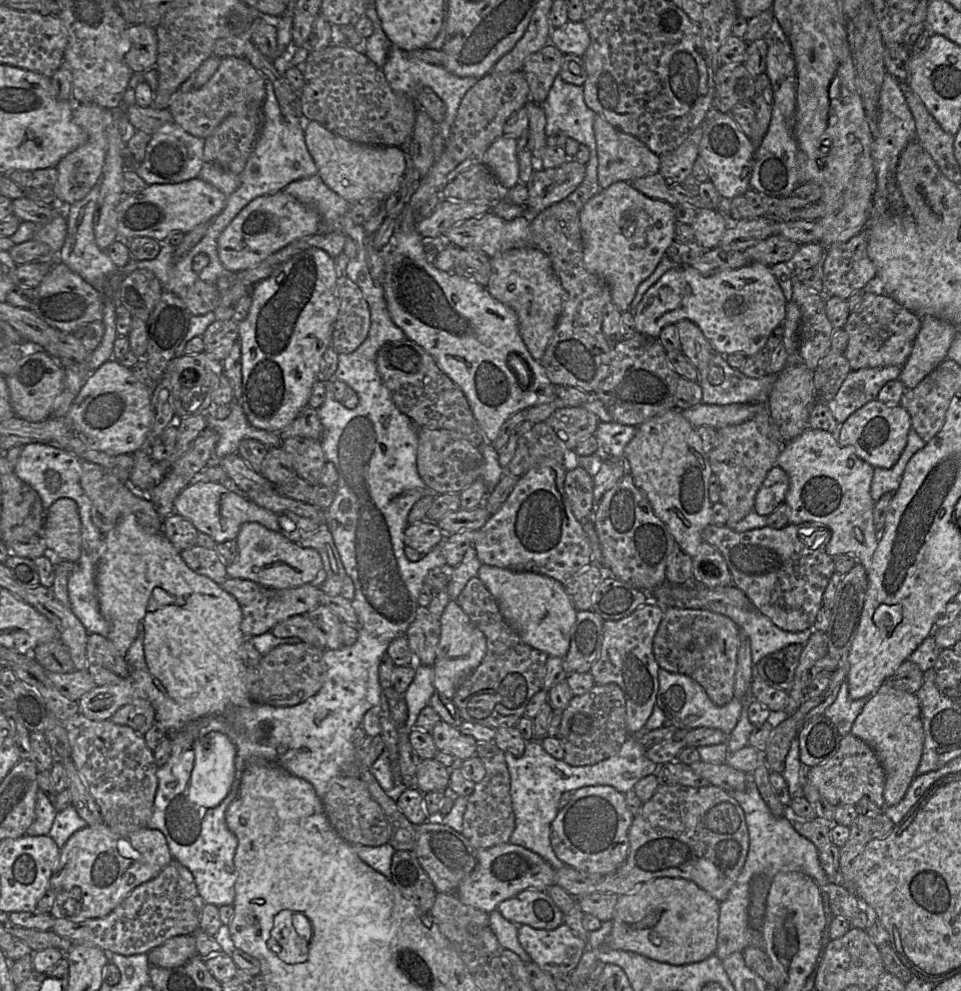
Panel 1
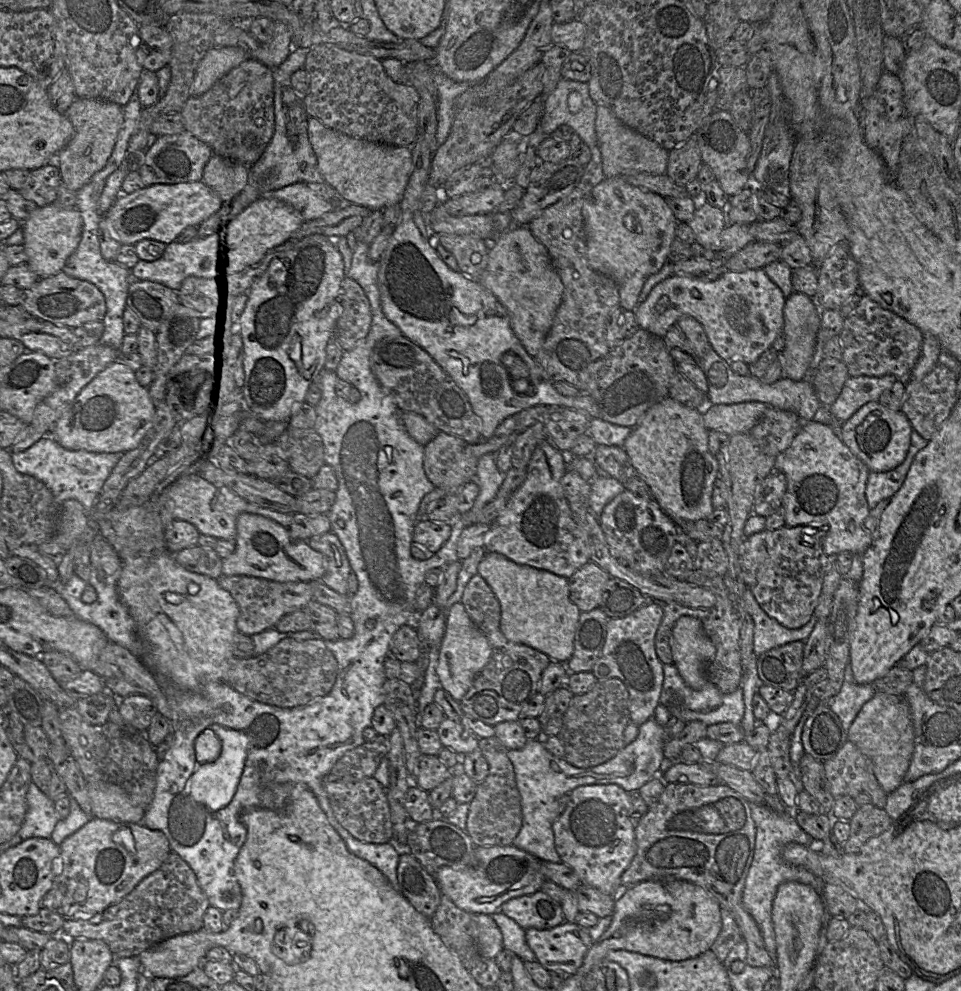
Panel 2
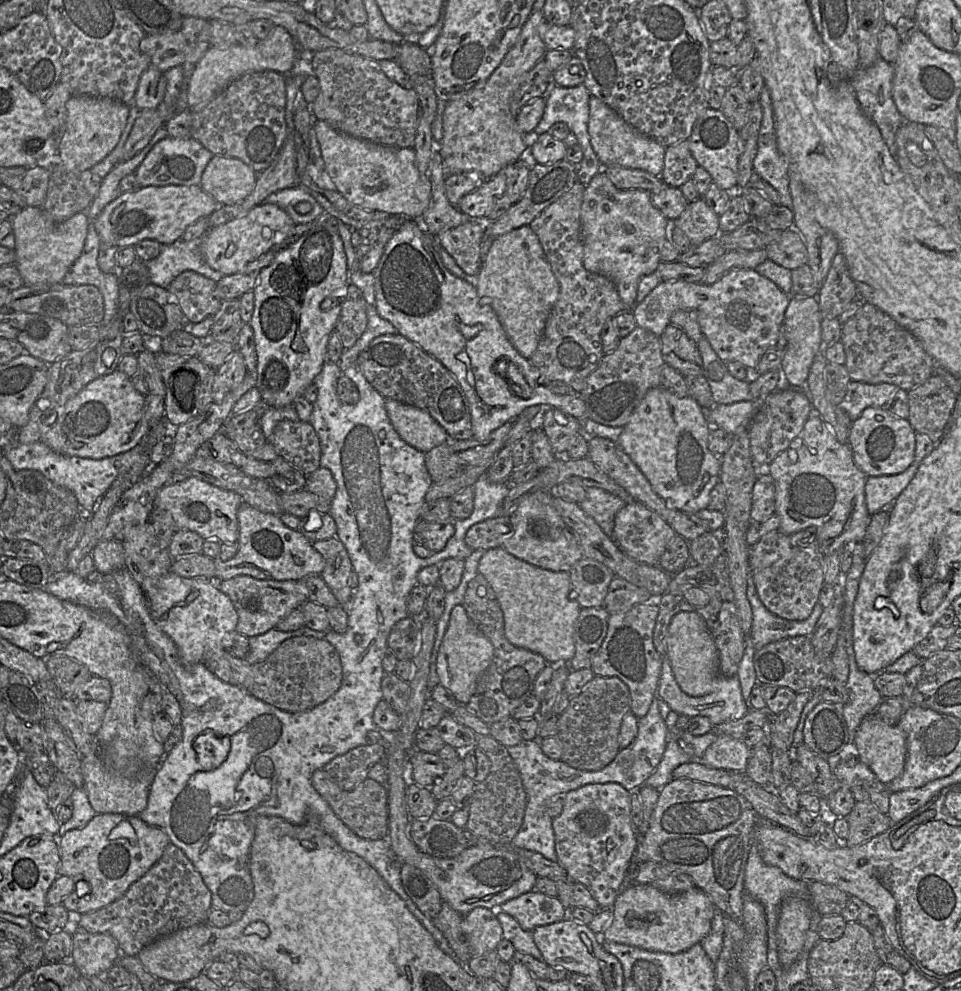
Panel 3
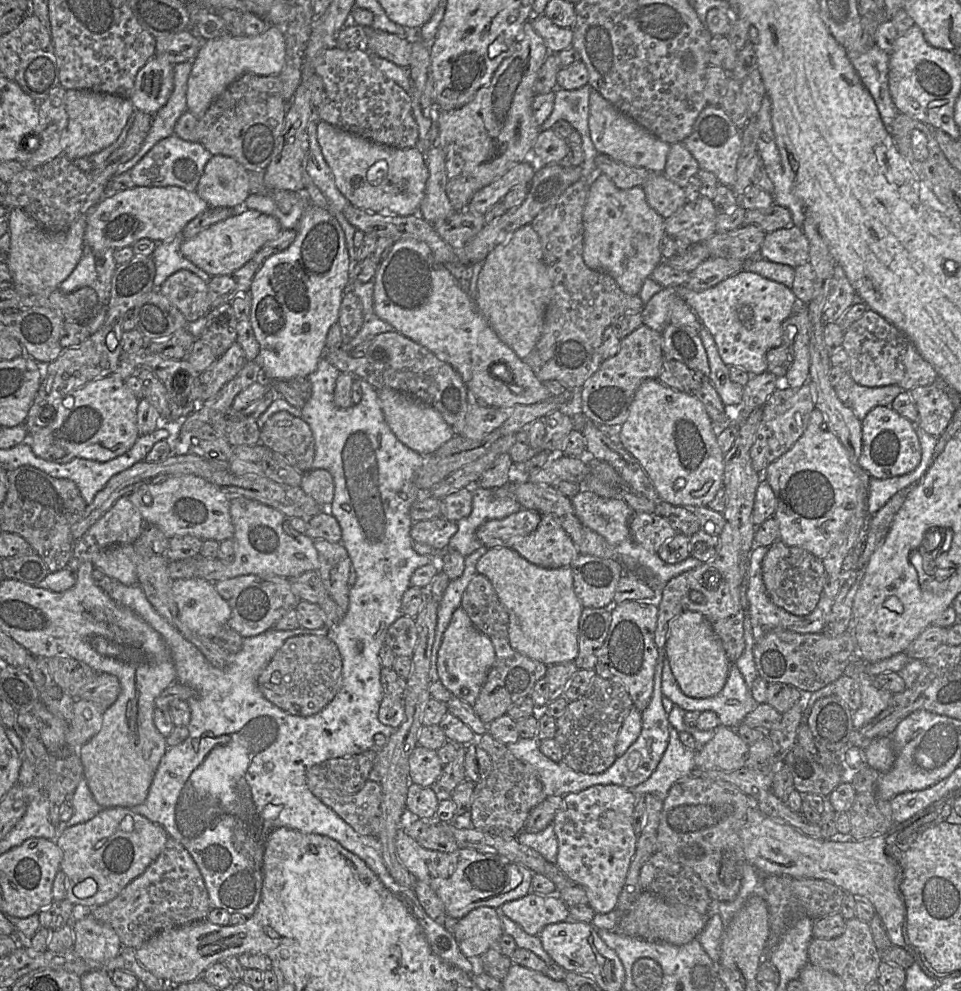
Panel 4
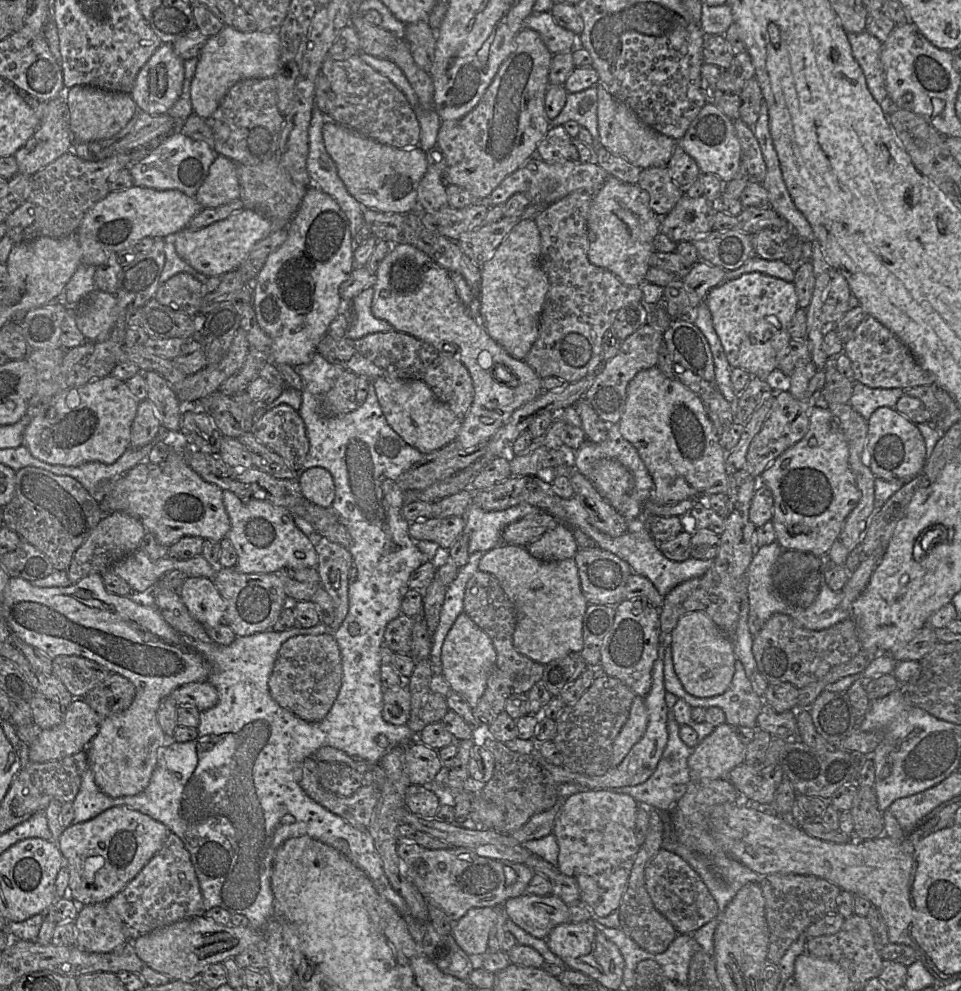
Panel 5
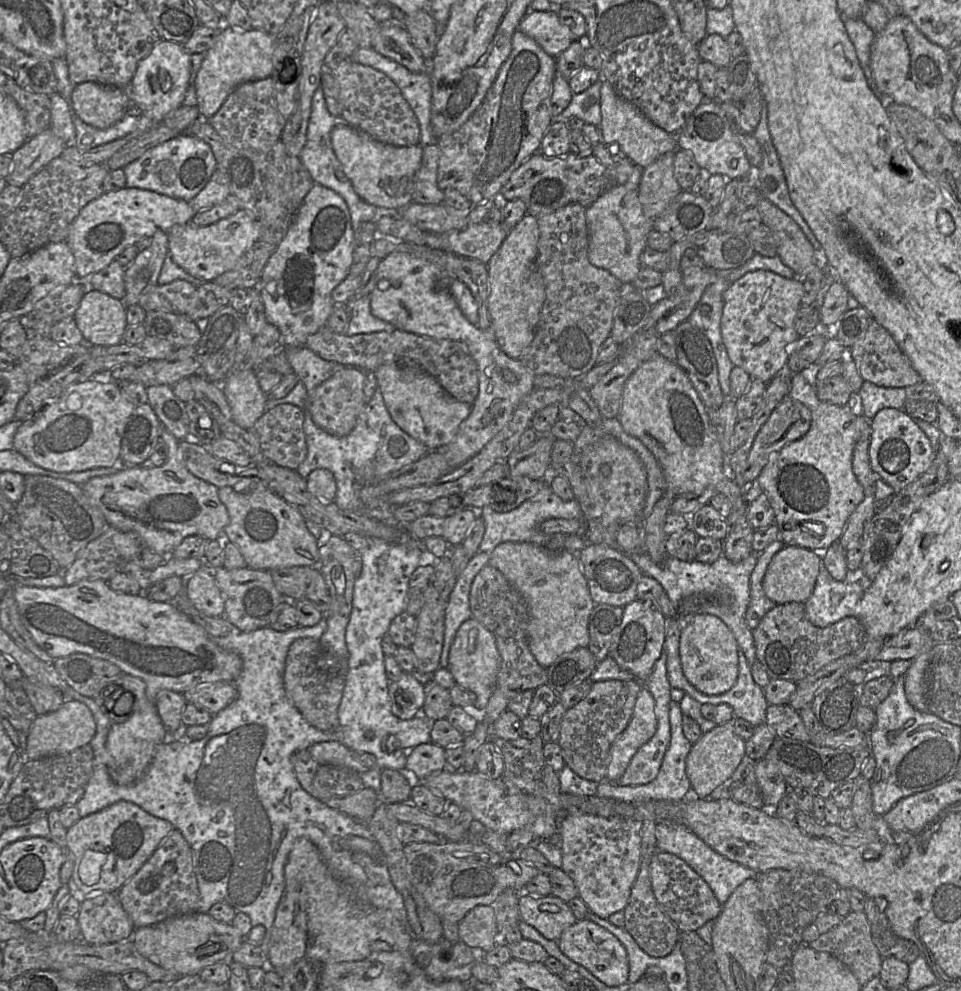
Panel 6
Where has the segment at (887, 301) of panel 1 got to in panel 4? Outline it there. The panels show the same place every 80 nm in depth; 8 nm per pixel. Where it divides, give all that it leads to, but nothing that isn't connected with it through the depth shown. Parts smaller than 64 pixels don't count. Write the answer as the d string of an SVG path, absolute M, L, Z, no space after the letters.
M872 309L844 332L843 348L850 359L849 373L854 382L866 387L897 385L904 391L935 382L937 373L912 342L894 325Z

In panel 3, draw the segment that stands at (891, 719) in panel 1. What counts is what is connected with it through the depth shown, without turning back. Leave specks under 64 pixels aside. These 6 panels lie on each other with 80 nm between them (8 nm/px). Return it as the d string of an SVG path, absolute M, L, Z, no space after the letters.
M872 713L863 719L852 742L860 760L882 783L888 784L903 773L907 746L905 734L898 725L886 724Z

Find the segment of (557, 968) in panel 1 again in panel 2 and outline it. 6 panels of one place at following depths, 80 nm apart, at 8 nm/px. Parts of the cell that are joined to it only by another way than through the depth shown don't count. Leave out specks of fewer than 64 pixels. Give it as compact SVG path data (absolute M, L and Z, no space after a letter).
M564 921L550 929L538 930L529 928L525 930L525 940L538 961L549 972L563 971L567 975L577 972L583 963L588 949L593 944L588 928L582 927L576 922Z

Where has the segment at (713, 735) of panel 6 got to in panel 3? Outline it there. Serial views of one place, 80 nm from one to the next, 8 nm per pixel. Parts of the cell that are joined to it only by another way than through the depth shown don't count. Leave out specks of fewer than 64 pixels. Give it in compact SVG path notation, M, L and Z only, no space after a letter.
M718 735L705 751L700 761L710 768L744 772L751 750L740 739Z

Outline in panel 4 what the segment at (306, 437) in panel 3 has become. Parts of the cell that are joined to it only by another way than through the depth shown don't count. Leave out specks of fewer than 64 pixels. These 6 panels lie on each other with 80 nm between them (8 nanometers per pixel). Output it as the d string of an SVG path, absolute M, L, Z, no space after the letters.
M287 411L272 415L260 429L260 443L282 455L298 471L312 470L315 442L310 426Z

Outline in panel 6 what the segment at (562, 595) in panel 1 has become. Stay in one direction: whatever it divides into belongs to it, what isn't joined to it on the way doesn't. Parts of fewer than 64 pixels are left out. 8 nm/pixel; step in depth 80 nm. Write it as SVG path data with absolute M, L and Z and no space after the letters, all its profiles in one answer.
M503 542L489 554L488 564L502 573L505 579L525 599L529 613L527 640L535 660L547 669L561 655L589 643L588 622L595 603L593 602L587 580L583 574L580 561L567 550L551 551L545 547L528 542Z

